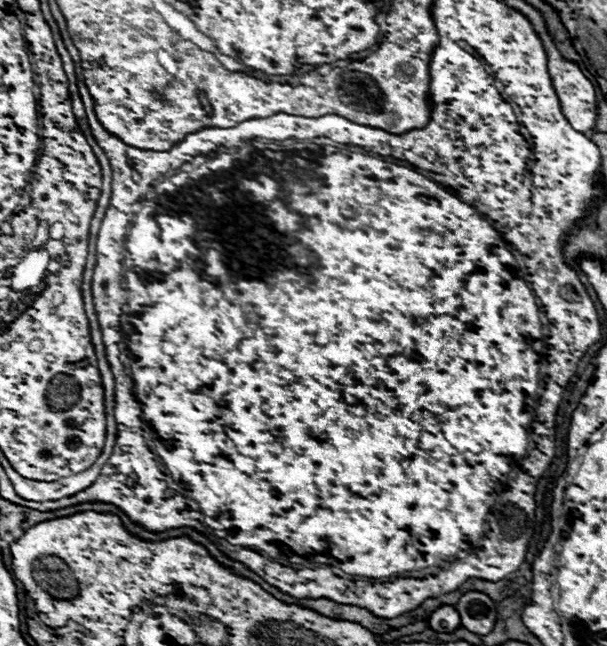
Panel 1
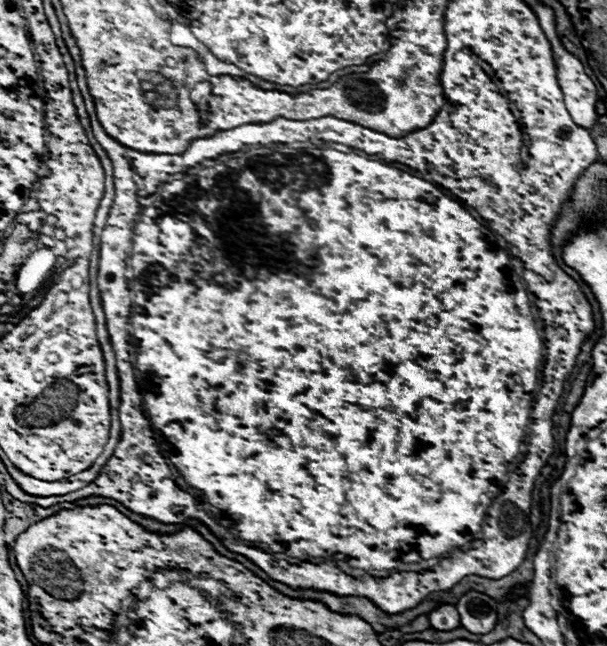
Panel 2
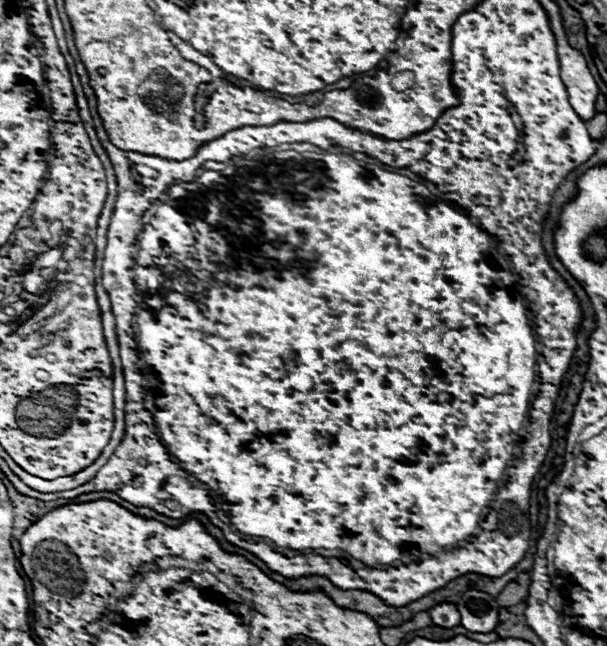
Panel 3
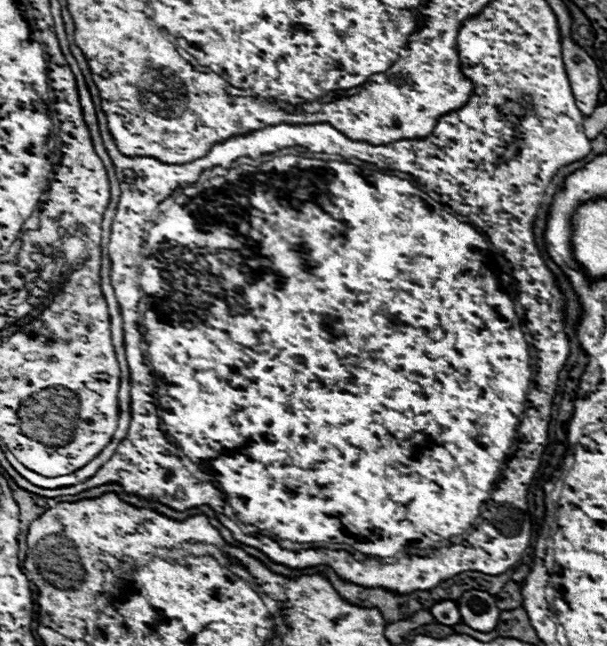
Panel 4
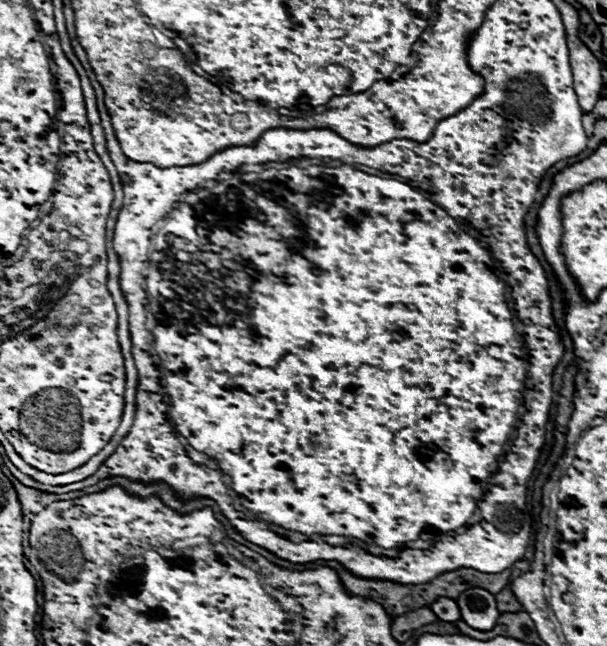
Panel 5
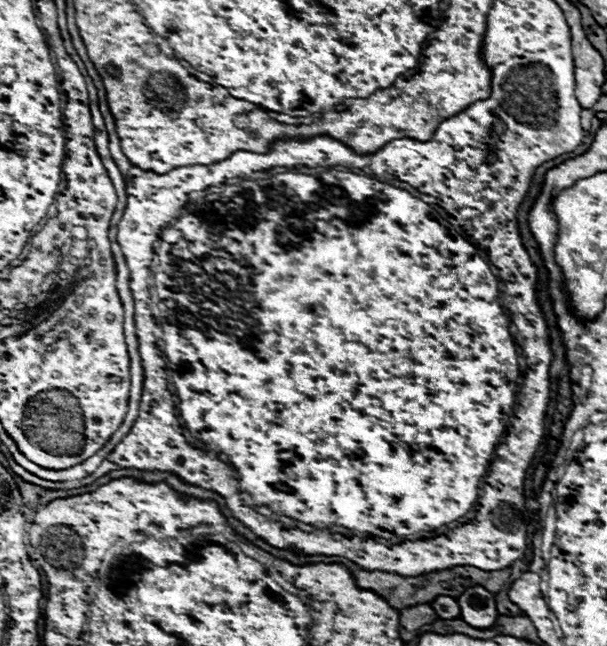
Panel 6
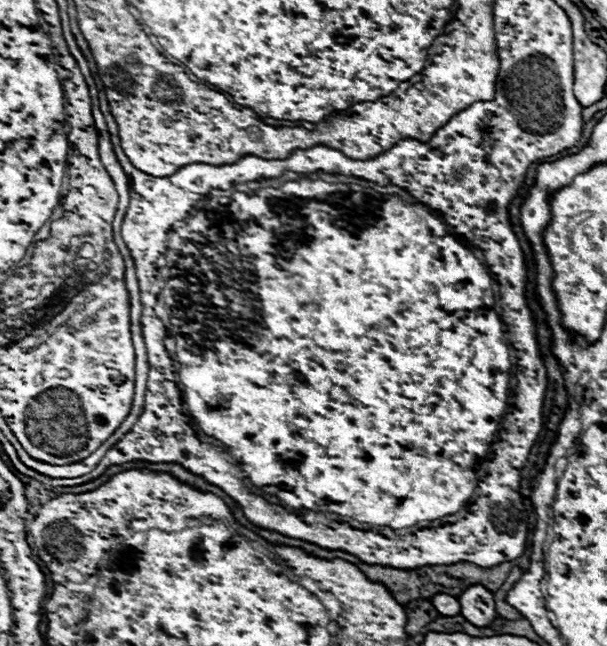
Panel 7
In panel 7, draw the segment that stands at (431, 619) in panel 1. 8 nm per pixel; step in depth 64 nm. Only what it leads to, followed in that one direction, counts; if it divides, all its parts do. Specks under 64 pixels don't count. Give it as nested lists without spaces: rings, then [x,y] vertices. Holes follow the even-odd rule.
[[[434,596],[432,606],[440,616],[456,616],[460,614],[460,602],[454,596]]]

